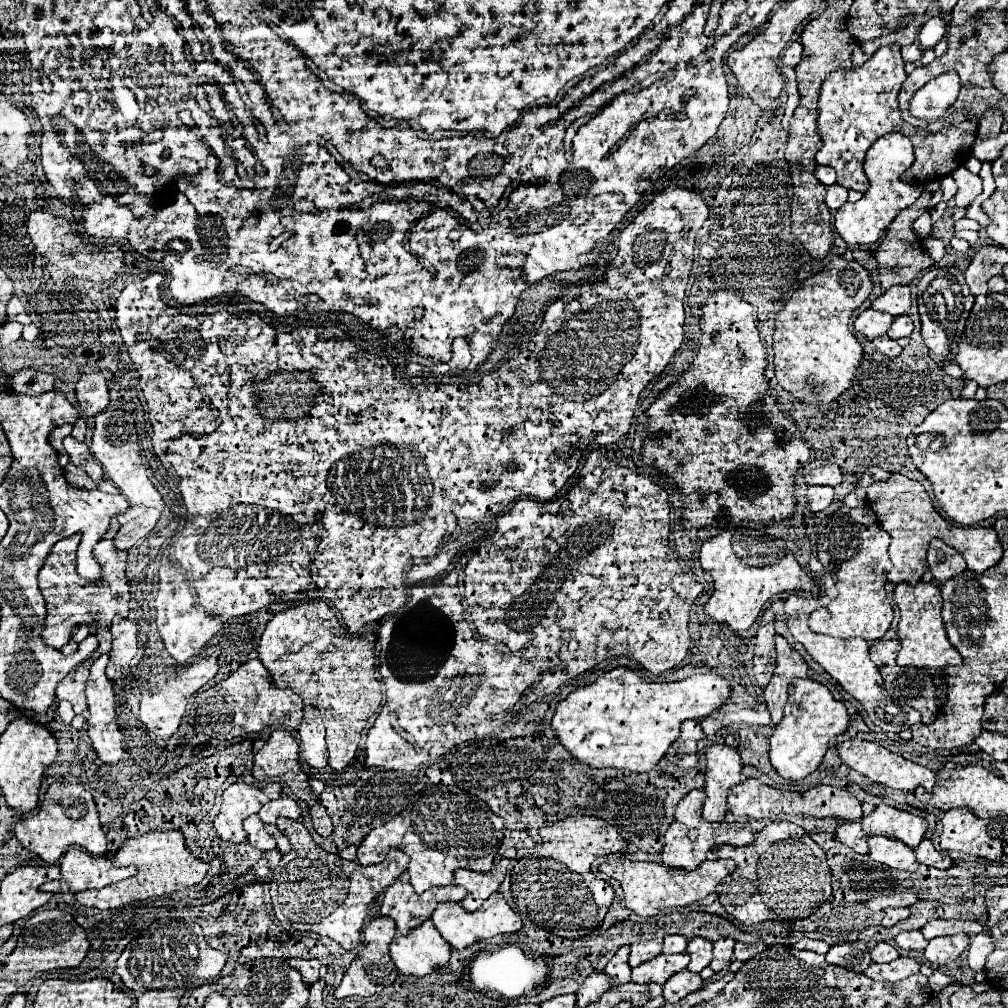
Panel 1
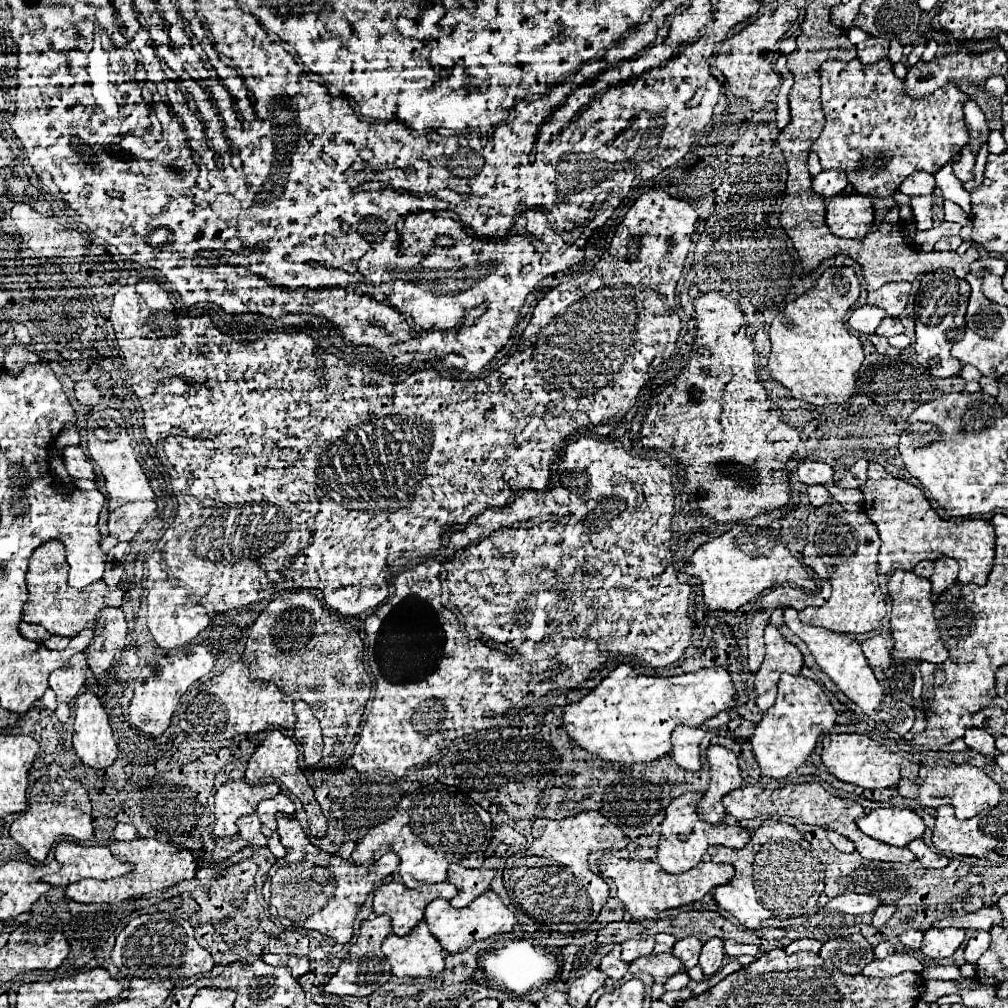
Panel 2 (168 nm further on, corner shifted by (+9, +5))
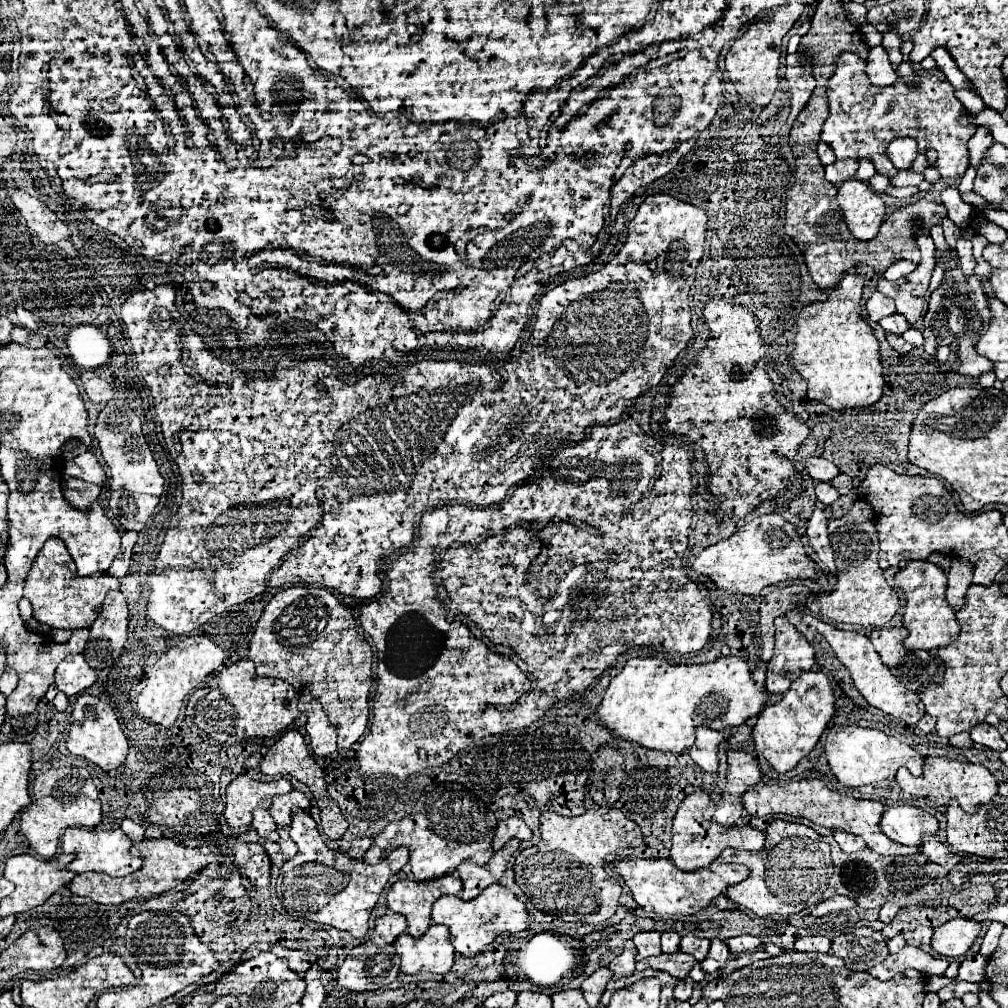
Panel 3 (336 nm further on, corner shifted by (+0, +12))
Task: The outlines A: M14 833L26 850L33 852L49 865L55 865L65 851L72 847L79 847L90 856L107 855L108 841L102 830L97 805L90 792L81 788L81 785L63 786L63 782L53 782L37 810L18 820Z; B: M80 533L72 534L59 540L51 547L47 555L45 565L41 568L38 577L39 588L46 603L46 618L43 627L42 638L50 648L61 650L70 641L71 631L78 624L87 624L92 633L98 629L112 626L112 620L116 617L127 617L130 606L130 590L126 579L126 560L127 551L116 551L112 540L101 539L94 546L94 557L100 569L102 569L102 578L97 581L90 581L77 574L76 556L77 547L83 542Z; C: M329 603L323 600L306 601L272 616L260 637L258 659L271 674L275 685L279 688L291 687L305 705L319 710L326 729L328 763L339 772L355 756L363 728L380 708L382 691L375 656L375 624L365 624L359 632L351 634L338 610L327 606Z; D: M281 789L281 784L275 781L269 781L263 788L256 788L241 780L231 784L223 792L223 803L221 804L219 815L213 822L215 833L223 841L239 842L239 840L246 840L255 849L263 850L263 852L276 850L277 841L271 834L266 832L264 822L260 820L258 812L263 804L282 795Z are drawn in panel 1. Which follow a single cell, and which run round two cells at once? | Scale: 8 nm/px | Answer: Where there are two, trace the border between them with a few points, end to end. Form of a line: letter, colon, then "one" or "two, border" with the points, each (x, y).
A: one
B: one
C: one
D: two, border (257, 814), (252, 813), (242, 823), (247, 840)

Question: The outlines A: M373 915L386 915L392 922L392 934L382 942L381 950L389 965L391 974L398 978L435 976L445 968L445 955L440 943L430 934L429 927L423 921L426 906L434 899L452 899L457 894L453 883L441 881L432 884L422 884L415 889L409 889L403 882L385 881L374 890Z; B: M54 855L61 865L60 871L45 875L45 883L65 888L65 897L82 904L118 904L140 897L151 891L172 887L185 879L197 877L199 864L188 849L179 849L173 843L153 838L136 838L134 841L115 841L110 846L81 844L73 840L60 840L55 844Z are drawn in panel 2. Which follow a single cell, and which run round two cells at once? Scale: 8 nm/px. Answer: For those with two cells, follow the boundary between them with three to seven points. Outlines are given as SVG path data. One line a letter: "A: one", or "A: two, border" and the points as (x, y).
A: two, border (422, 919), (408, 934), (403, 936), (392, 934)
B: two, border (110, 846), (118, 860), (133, 866), (129, 873), (108, 879), (83, 878), (65, 888)

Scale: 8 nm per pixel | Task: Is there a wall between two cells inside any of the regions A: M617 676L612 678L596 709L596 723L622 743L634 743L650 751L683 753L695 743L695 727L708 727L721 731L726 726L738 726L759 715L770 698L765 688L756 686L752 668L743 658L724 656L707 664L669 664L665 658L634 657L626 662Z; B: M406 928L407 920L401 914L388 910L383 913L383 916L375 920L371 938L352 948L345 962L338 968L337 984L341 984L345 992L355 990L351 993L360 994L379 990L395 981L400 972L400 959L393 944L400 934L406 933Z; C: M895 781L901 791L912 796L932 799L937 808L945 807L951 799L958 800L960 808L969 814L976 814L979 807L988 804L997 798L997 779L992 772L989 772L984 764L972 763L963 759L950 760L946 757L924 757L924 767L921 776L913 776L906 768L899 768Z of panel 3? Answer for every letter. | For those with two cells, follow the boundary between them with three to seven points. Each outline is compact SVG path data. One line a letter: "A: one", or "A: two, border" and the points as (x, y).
A: one
B: one
C: one

